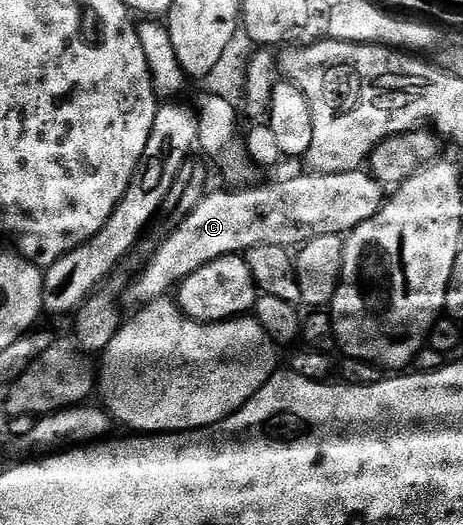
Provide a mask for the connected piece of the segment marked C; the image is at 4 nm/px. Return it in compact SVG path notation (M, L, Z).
M363 170L337 175L318 175L303 173L288 179L285 183L272 183L269 187L252 187L249 189L224 189L228 191L209 190L203 201L177 224L168 240L161 245L156 257L147 265L146 271L137 279L136 285L131 286L132 299L136 305L153 303L156 299L165 298L168 290L175 288L190 273L202 269L202 265L210 265L210 261L218 261L223 255L240 255L254 249L254 245L278 245L289 249L299 248L310 239L323 235L347 236L358 225L370 221L377 215L386 202L385 188Z

